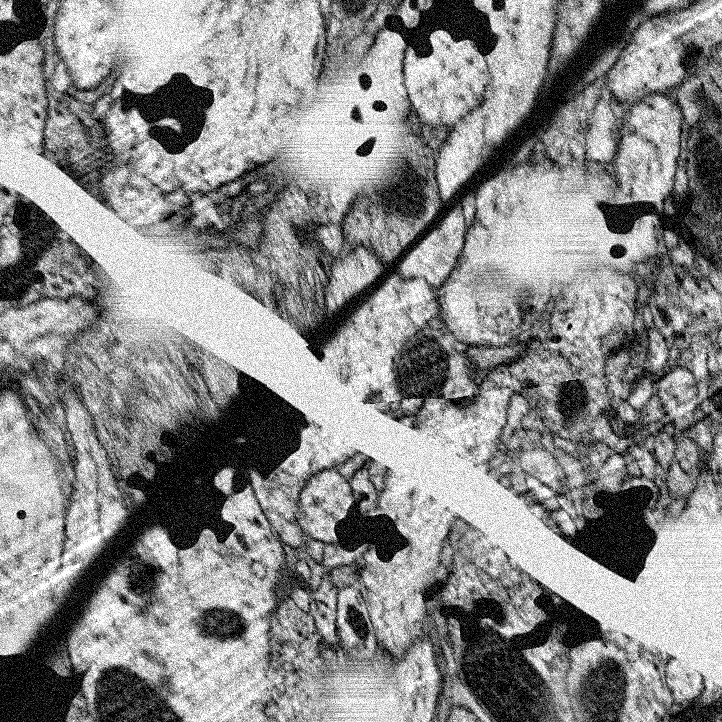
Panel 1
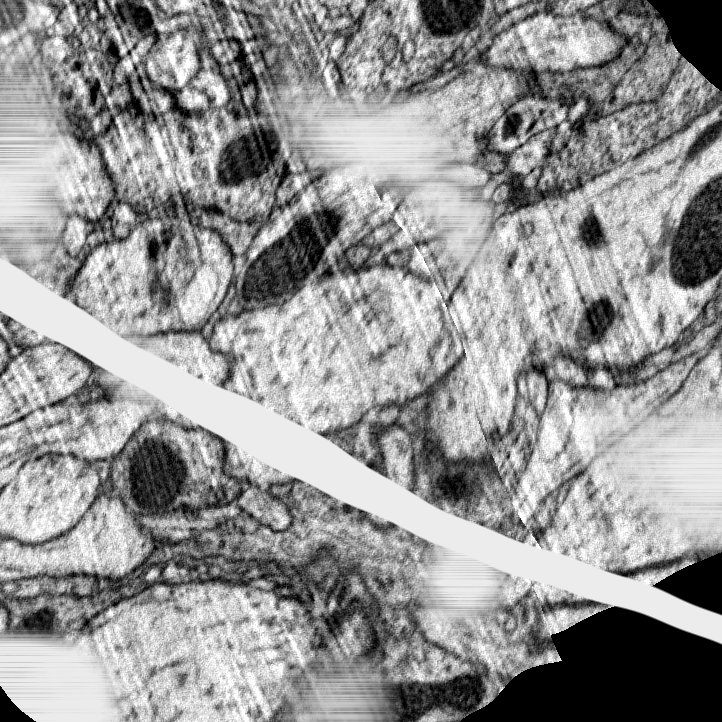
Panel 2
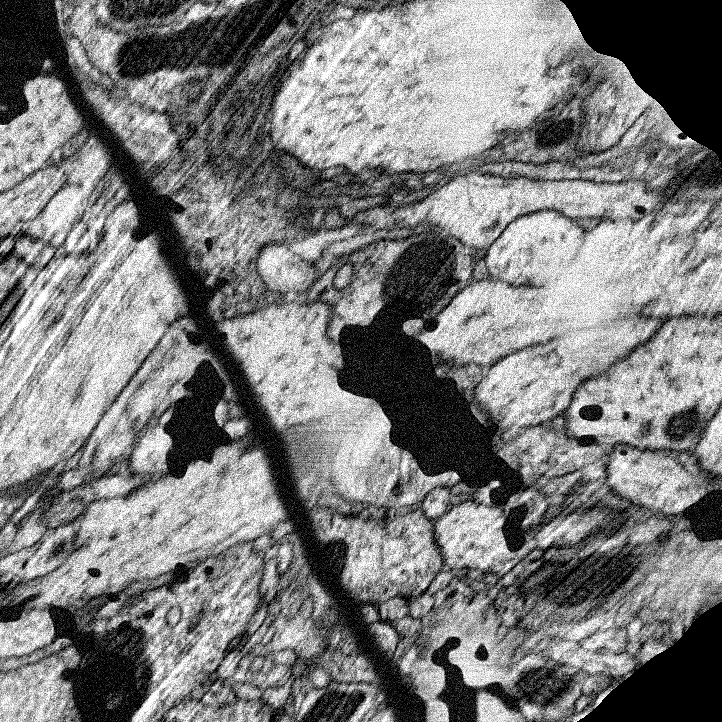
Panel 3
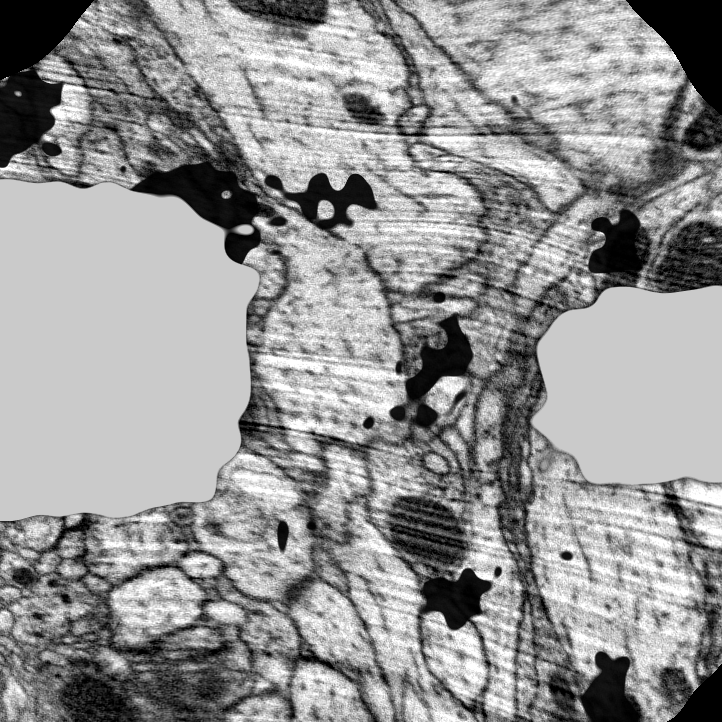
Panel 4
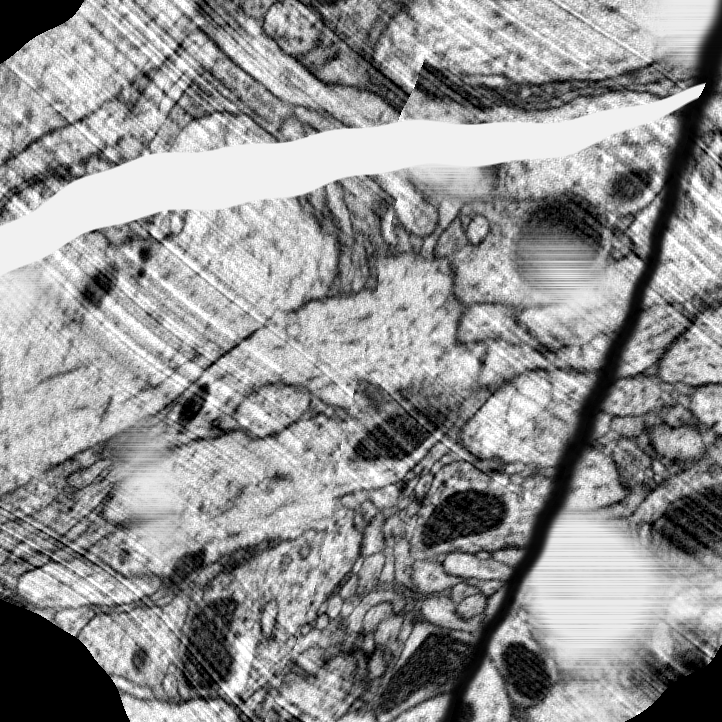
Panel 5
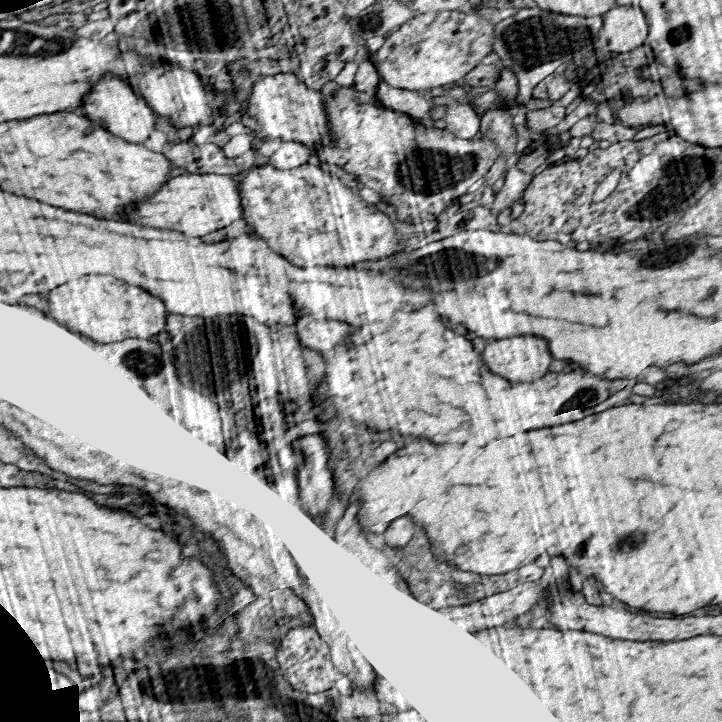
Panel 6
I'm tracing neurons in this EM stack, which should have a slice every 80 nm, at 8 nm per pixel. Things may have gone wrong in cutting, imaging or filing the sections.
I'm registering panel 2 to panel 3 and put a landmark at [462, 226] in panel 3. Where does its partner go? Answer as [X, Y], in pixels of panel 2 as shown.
[123, 513]

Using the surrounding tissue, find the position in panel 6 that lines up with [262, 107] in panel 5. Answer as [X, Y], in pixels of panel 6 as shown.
[412, 562]

